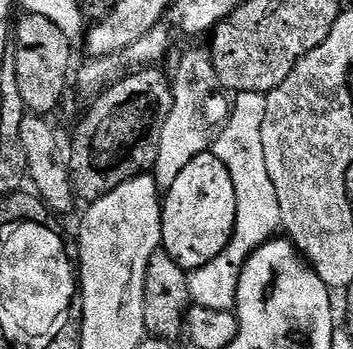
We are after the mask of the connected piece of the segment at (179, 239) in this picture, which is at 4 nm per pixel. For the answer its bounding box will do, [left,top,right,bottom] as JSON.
[162,152,237,272]

